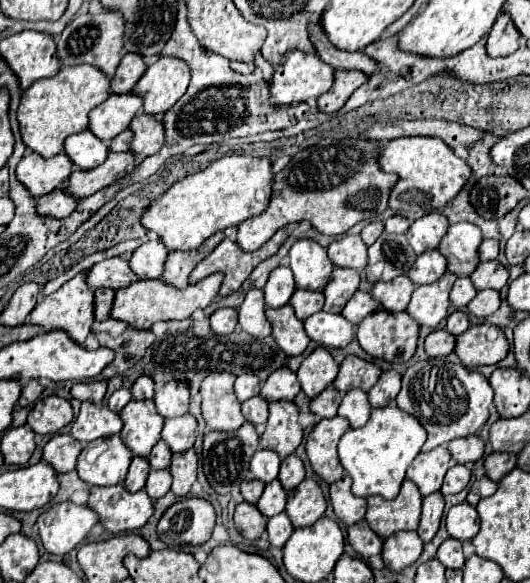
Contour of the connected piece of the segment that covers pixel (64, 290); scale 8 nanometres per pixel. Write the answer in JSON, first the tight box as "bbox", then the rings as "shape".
{"bbox":[29,272,95,344],"shape":[[[79,272],[75,278],[65,282],[55,294],[45,296],[35,306],[29,320],[31,324],[39,324],[43,330],[53,330],[53,328],[65,330],[73,336],[73,340],[83,344],[87,334],[91,332],[91,324],[95,322],[95,292],[87,286],[87,272]]]}

